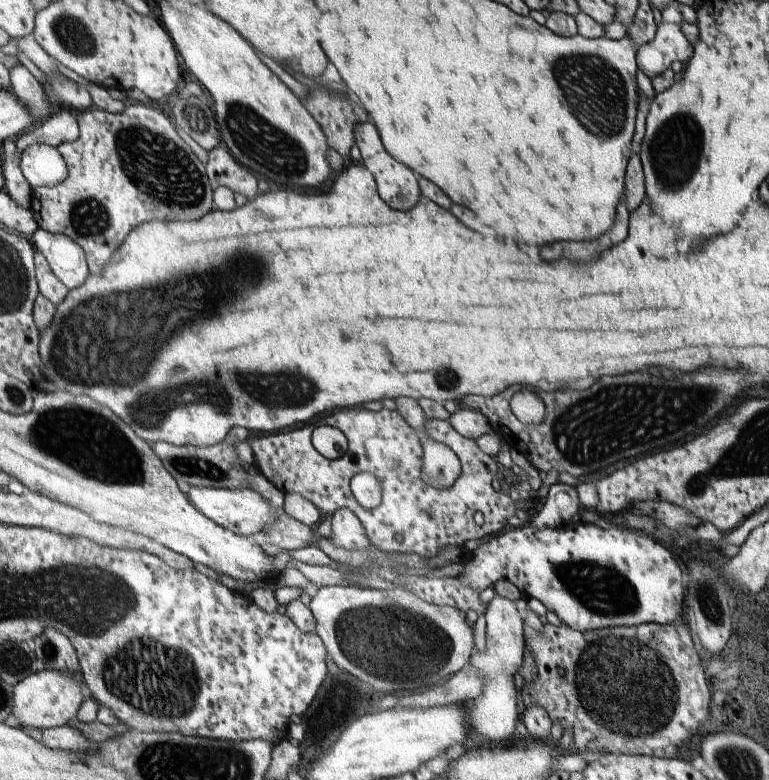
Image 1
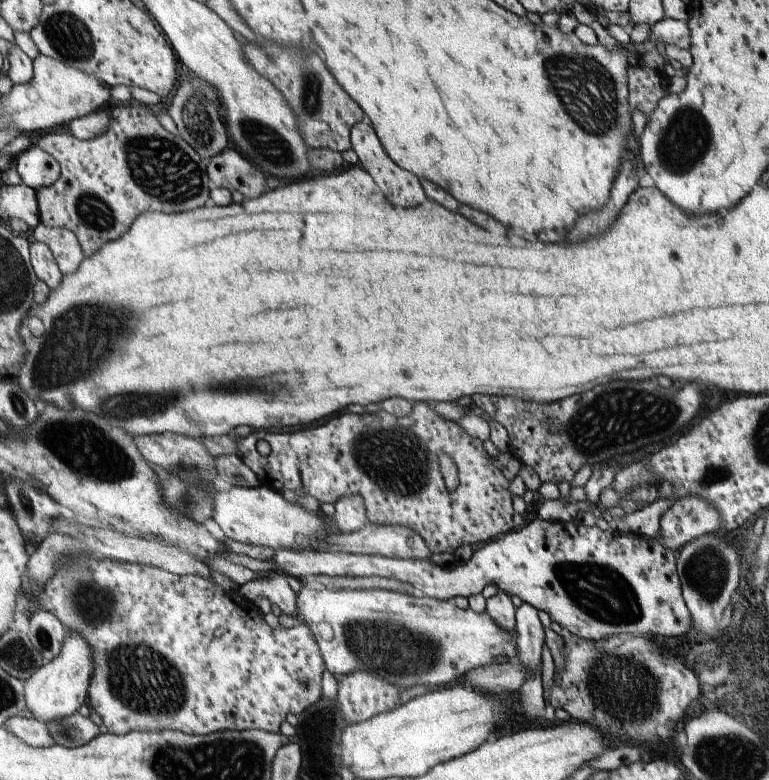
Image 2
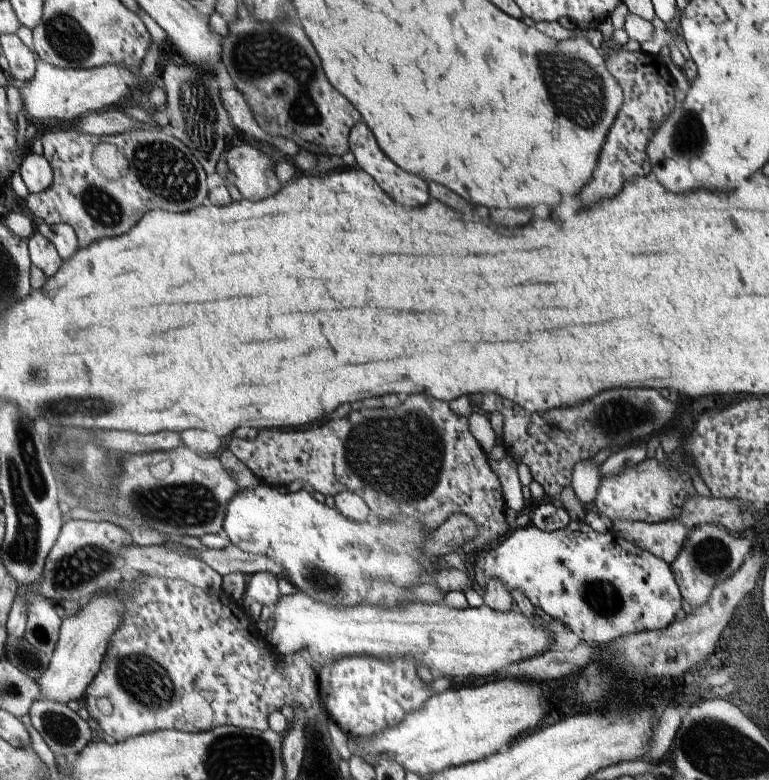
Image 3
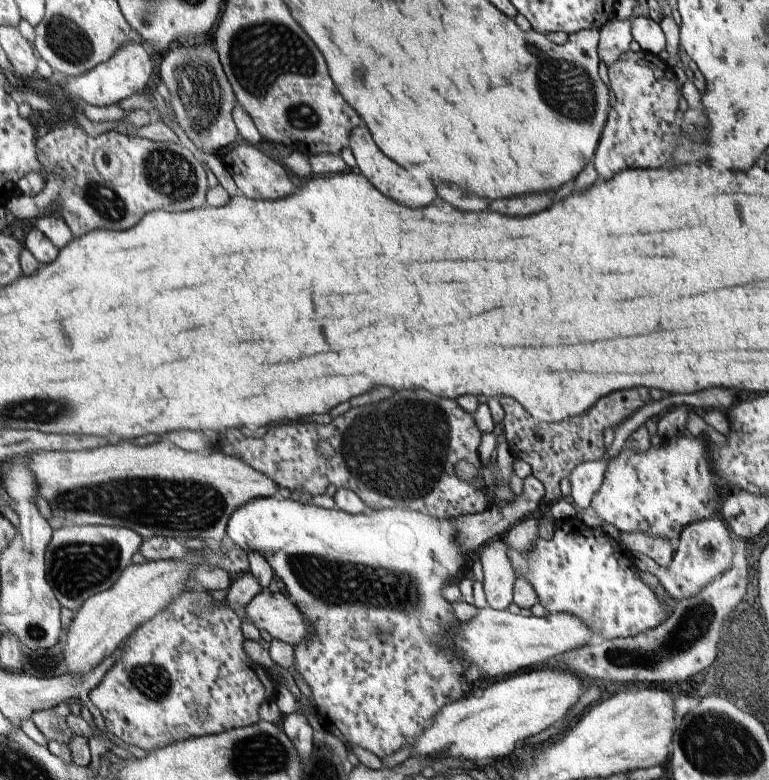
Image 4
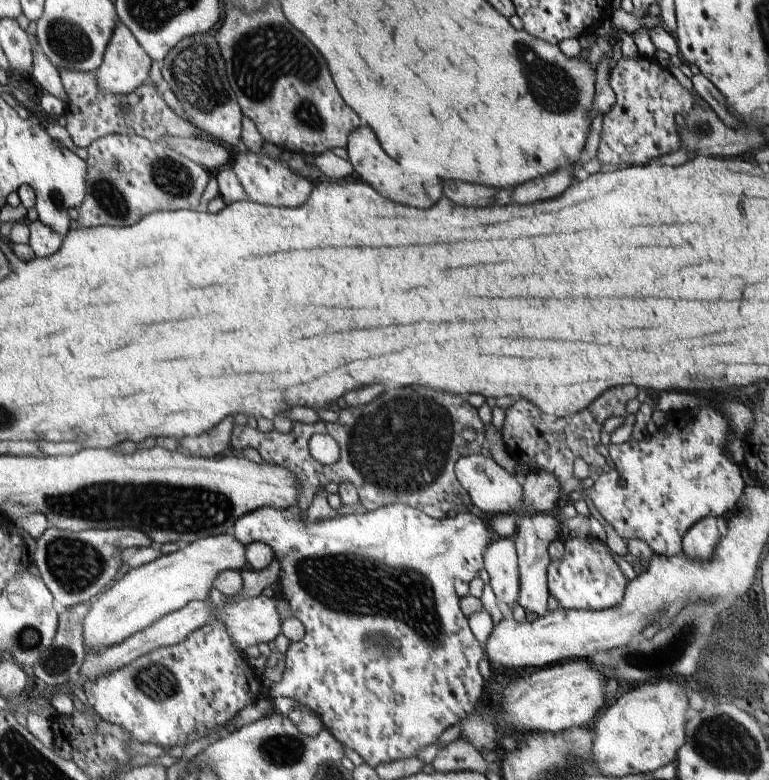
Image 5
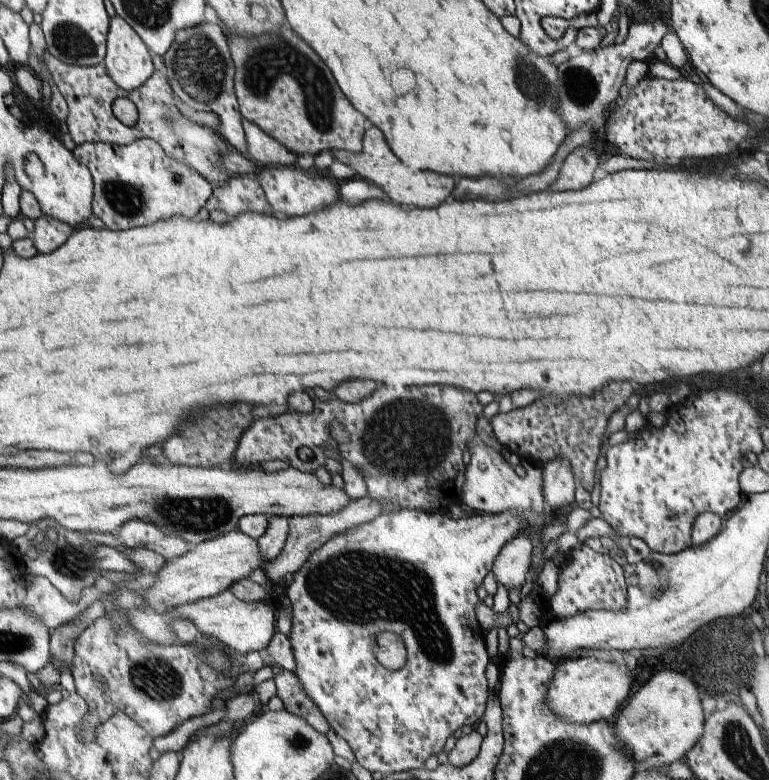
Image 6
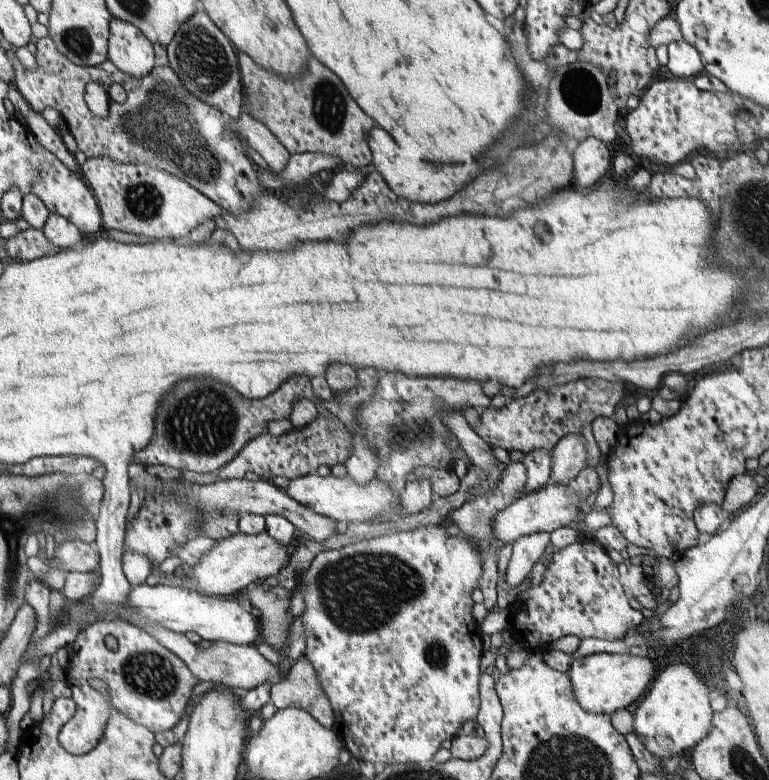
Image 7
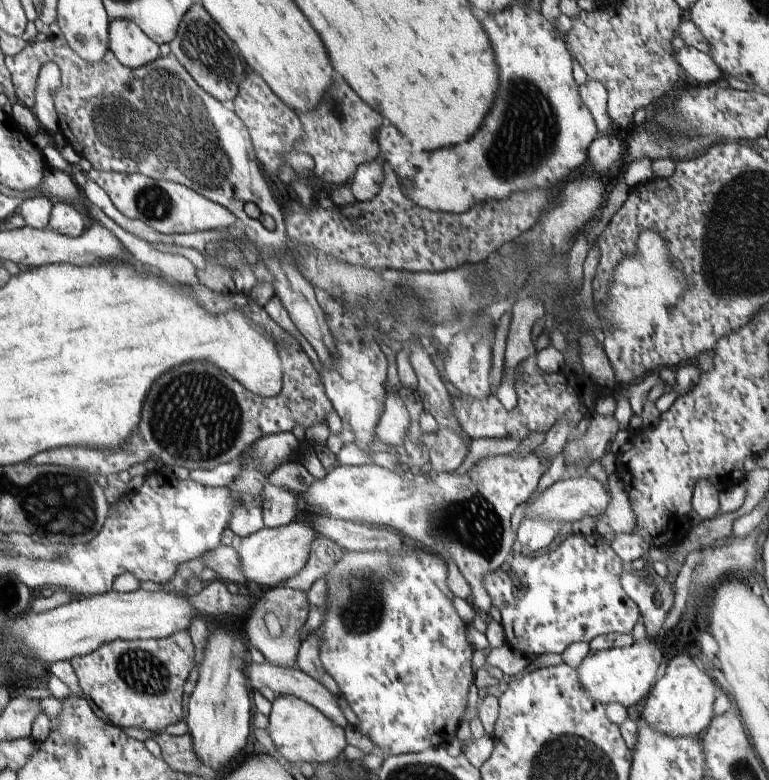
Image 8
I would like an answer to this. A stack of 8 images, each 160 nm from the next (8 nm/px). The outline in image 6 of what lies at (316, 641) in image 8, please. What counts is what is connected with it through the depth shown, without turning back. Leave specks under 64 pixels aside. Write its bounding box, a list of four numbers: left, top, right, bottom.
[274,668,330,735]

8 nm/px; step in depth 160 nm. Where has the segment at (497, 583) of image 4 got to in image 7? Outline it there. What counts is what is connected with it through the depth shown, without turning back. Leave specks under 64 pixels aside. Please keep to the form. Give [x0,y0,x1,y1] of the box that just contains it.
[505,532,550,587]

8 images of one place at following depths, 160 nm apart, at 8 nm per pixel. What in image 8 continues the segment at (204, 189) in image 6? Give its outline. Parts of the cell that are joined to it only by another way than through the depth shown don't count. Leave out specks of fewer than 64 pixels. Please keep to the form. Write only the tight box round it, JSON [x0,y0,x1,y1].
[84,168,237,234]

